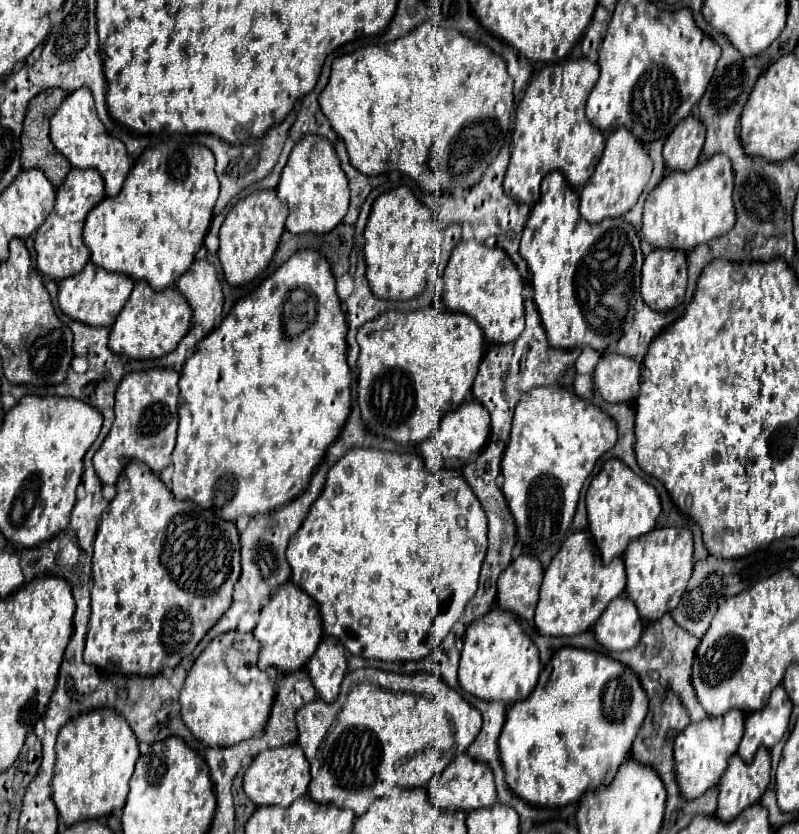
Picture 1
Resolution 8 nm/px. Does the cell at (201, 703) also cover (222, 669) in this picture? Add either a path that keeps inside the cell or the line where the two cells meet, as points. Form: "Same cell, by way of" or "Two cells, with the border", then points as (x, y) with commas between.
Same cell, by way of (207, 689)

